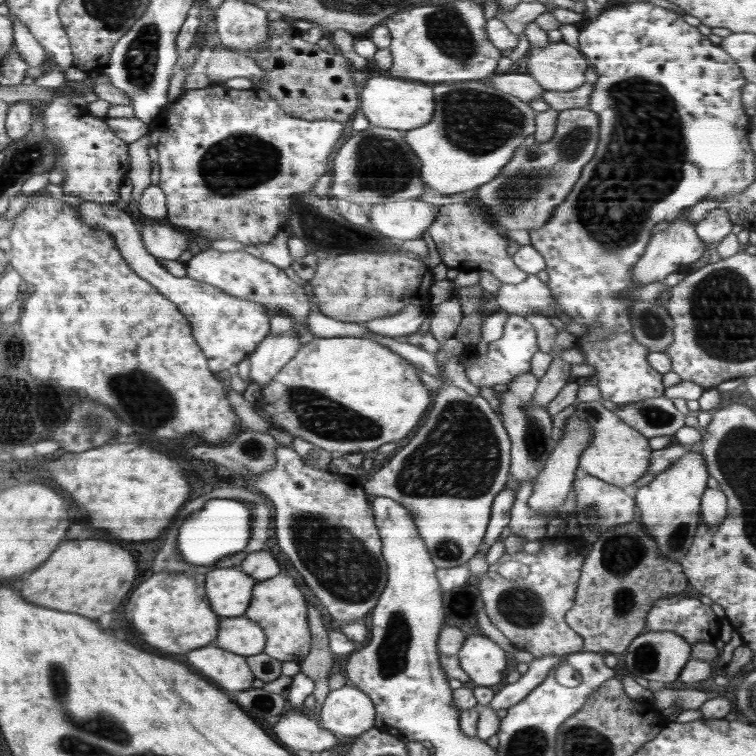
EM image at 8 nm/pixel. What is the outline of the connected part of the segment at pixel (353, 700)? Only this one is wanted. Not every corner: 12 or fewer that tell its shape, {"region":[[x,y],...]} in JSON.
{"region":[[354,686],[332,690],[319,724],[342,736],[374,728],[372,699]]}

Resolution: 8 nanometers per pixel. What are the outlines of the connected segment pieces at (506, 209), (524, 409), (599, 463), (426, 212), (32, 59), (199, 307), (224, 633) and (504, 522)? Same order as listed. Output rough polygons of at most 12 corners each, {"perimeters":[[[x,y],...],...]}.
{"perimeters":[[[558,113],[474,198],[508,230],[538,229],[598,144],[598,114]],[[539,379],[500,388],[511,440],[510,474],[534,483],[556,442],[546,408],[532,406]],[[575,401],[592,441],[575,476],[626,488],[646,474],[649,438],[605,408]],[[416,199],[367,207],[368,226],[397,243],[422,237],[438,214]],[[20,19],[13,20],[14,49],[28,68],[46,67],[46,52]],[[85,201],[130,268],[178,306],[213,373],[248,358],[264,305],[187,276],[145,249],[133,211]],[[246,616],[221,618],[212,645],[244,657],[263,653],[264,630]],[[507,486],[492,503],[478,554],[486,554],[509,526],[516,492]]]}

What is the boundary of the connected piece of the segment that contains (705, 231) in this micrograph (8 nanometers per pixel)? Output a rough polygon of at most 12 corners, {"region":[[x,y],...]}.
{"region":[[714,208],[696,224],[708,248],[709,263],[720,256],[718,244],[732,230],[726,210]]}

